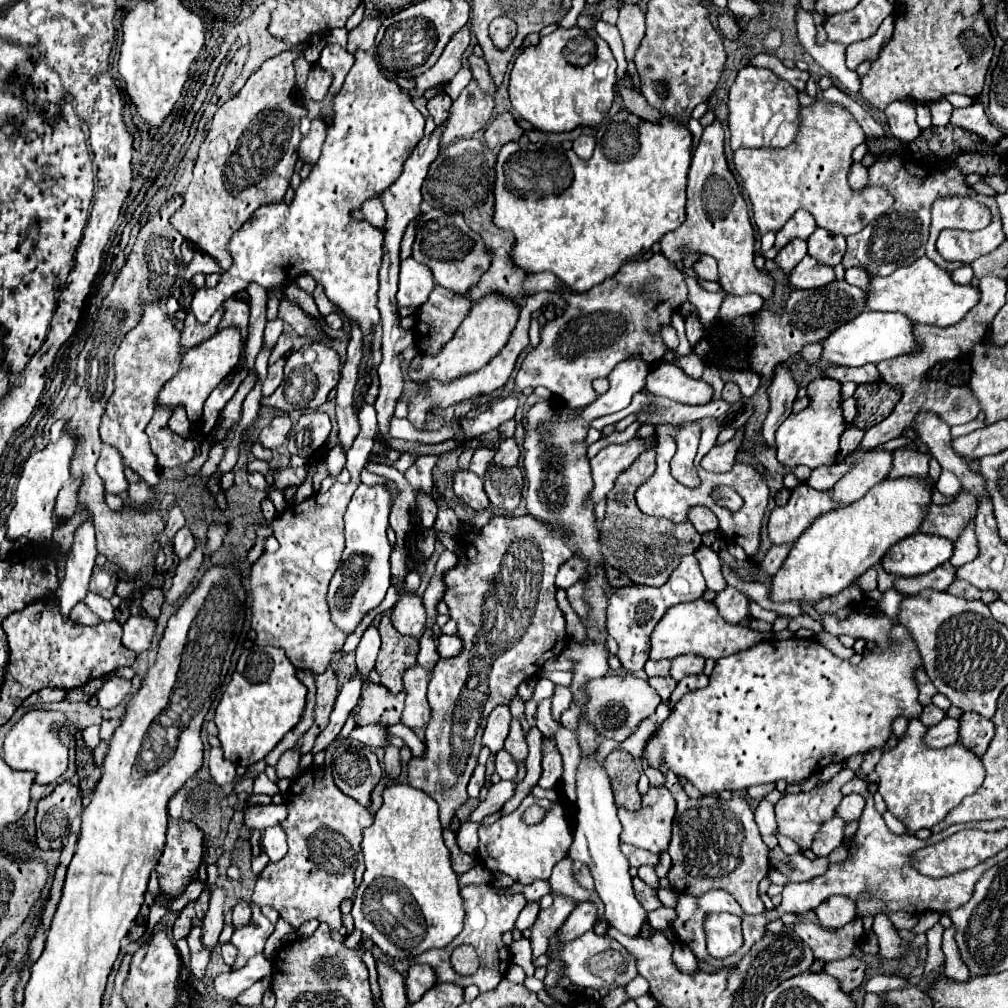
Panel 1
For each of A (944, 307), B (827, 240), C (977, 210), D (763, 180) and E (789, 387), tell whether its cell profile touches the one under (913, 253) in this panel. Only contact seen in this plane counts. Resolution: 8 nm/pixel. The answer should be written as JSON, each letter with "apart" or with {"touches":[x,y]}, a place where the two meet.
{"A":{"touches":[896,268]},"B":{"touches":[845,251]},"C":{"touches":[930,217]},"D":{"touches":[879,215]},"E":"apart"}

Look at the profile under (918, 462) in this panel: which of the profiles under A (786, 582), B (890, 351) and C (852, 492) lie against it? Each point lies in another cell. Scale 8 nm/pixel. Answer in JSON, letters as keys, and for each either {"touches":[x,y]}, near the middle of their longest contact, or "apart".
{"A":{"touches":[908,476]},"B":"apart","C":{"touches":[892,463]}}

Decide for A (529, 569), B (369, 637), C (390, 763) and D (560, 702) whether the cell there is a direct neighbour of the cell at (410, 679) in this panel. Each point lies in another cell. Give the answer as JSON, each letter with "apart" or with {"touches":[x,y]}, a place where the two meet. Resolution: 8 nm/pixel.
{"A":{"touches":[427,698]},"B":"apart","C":"apart","D":"apart"}

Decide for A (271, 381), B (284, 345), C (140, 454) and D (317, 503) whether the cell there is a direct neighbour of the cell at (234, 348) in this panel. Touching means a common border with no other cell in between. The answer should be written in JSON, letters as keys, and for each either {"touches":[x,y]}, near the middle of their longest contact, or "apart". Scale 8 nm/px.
{"A":"apart","B":"apart","C":{"touches":[169,380]},"D":"apart"}

